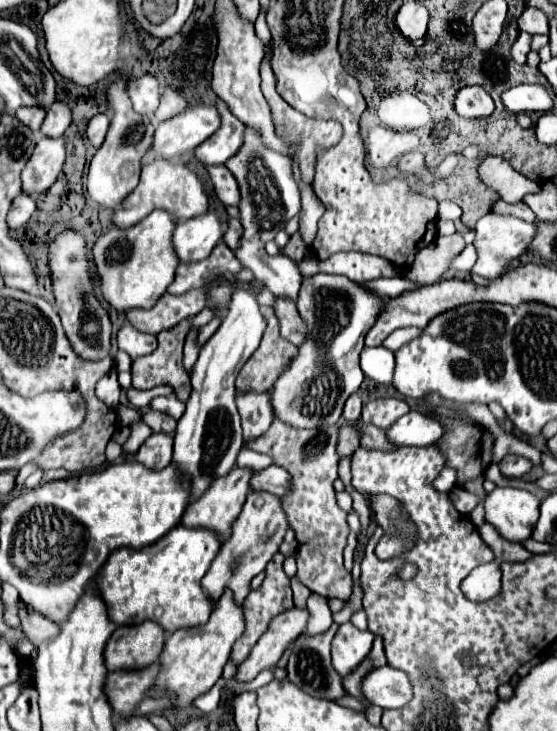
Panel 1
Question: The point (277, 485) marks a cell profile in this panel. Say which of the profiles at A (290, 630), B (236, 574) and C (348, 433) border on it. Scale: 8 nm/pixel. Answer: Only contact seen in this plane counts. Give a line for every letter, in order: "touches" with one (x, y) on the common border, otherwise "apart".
A: apart
B: touches (267, 492)
C: apart

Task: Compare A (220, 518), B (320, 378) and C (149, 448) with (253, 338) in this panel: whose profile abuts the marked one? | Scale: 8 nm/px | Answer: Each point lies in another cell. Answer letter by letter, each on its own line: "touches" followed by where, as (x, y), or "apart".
A: touches (213, 483)
B: apart
C: touches (172, 449)

